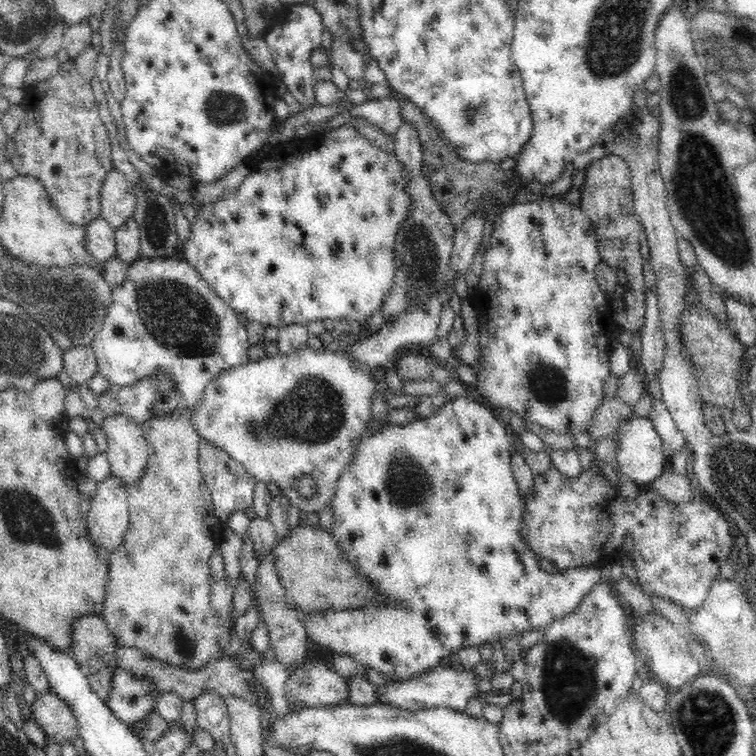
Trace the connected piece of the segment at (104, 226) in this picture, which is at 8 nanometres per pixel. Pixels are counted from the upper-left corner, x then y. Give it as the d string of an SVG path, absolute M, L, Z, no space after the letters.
M104 217L95 218L85 228L88 250L96 260L105 261L115 256L115 229Z

